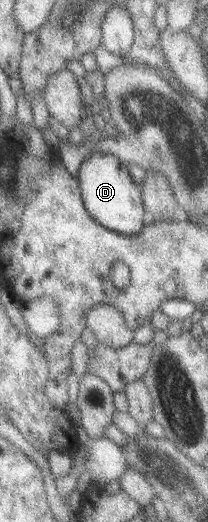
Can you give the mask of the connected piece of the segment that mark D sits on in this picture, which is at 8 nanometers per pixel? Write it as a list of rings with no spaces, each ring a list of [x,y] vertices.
[[[94,150],[81,162],[75,178],[84,209],[93,221],[124,236],[141,231],[143,210],[140,186],[131,180],[127,166],[121,164],[115,156],[105,150]]]

